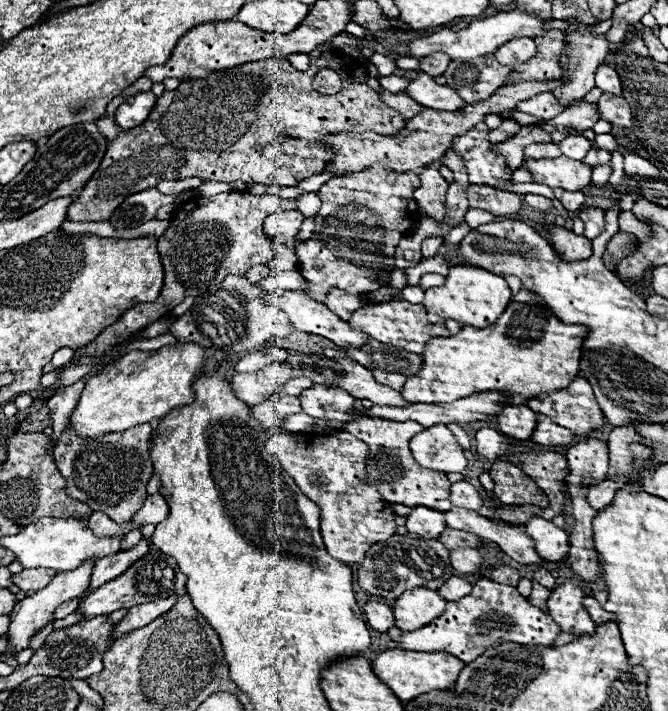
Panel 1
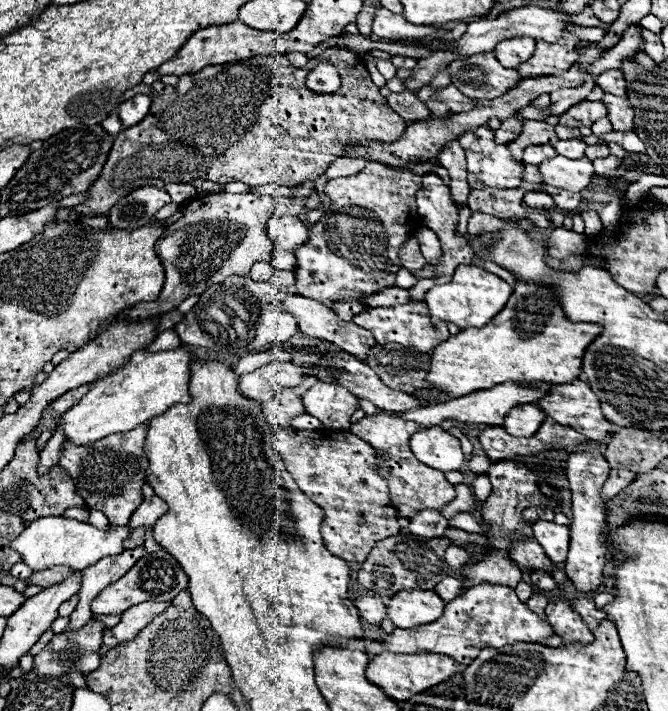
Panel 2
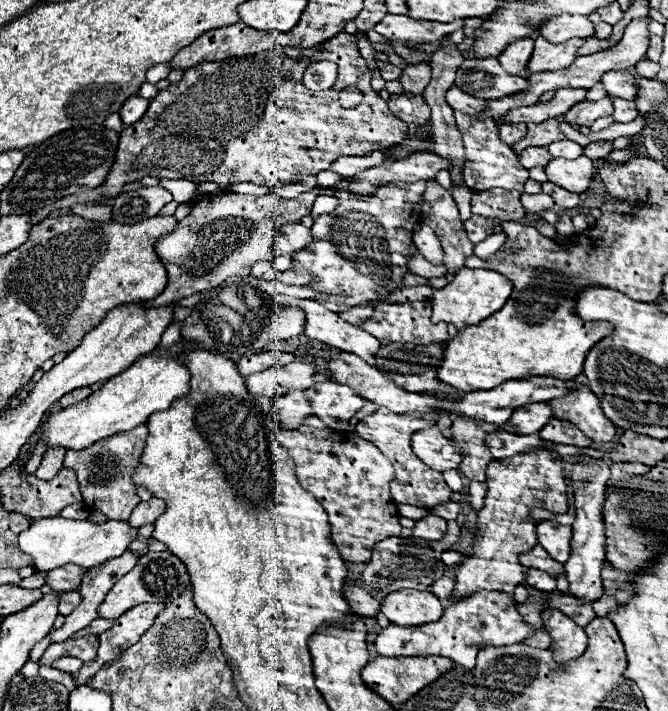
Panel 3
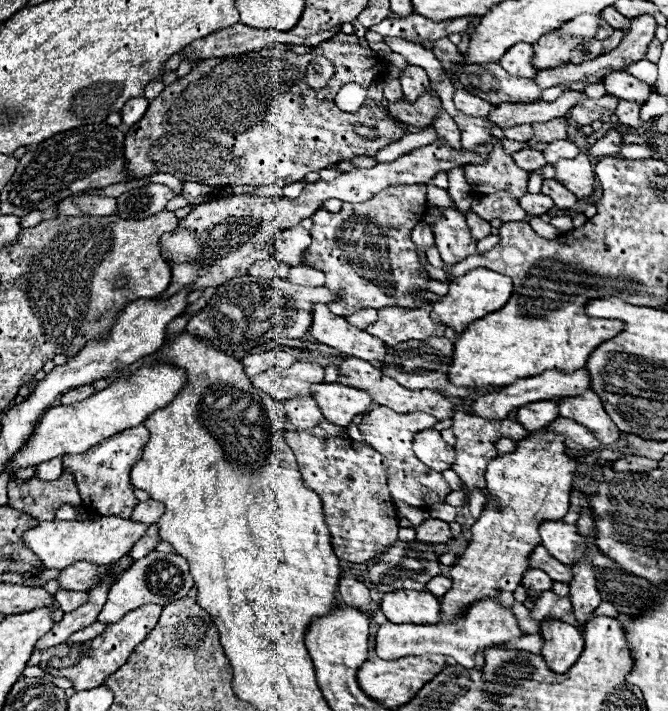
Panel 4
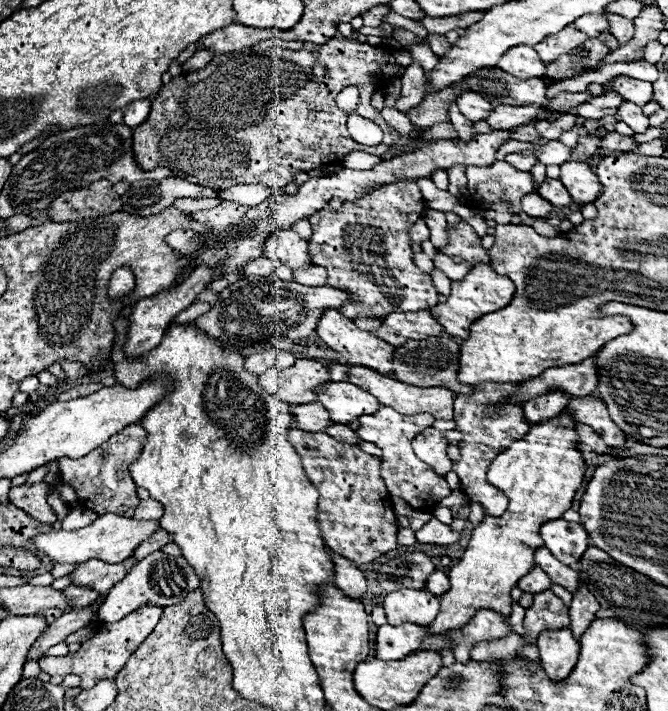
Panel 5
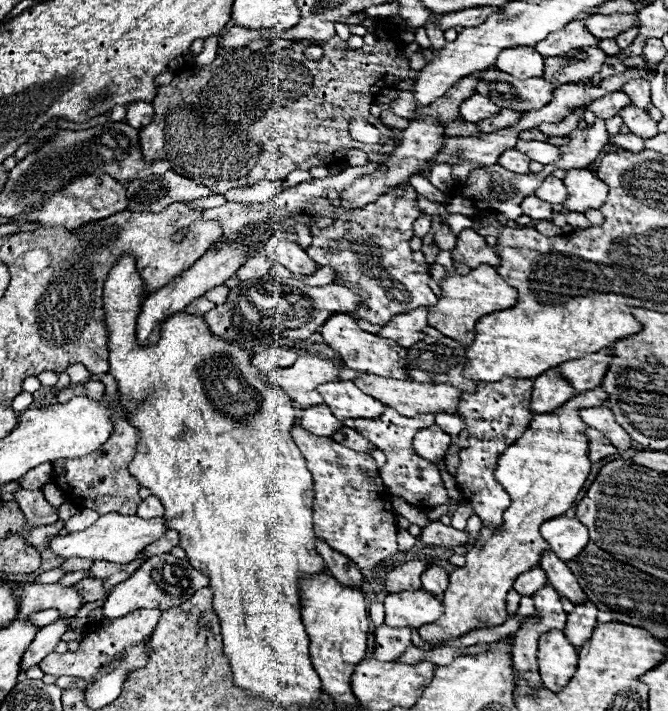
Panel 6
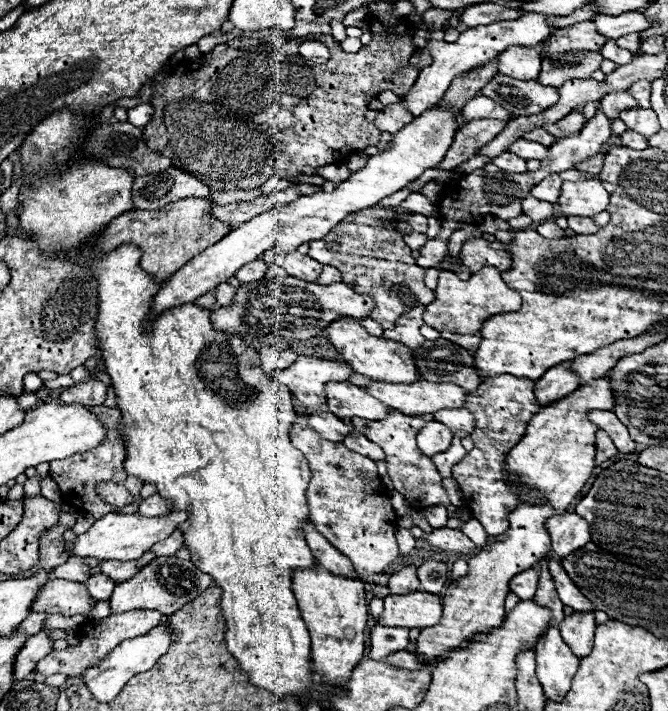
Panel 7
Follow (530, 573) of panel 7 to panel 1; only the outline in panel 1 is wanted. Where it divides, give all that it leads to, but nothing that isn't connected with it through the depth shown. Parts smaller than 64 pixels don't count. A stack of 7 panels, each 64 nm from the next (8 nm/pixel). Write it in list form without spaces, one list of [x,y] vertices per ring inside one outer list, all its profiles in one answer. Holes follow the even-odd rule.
[[[538,568],[536,572],[534,572],[534,580],[538,580],[542,586],[546,586],[546,588],[554,588],[556,586],[556,578],[546,570],[546,568]]]

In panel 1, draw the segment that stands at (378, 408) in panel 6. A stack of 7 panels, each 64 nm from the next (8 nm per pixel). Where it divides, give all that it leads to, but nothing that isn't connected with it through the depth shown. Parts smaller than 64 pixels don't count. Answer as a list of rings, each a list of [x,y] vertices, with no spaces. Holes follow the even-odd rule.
[[[310,386],[298,398],[308,416],[330,420],[336,428],[344,428],[344,414],[354,406],[354,396],[330,386]]]

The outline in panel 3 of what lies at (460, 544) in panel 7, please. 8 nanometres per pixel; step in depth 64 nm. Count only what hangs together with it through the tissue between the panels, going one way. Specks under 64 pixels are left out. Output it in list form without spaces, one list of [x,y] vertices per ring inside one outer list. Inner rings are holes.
[[[428,514],[420,520],[414,522],[412,528],[416,538],[424,538],[424,540],[442,540],[442,536],[446,534],[446,520],[438,518],[434,514]]]

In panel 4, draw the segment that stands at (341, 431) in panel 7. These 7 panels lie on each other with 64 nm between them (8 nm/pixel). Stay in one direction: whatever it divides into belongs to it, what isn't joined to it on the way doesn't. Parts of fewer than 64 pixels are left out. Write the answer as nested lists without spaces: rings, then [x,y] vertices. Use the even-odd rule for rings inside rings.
[[[298,396],[298,398],[290,398],[286,402],[282,402],[284,410],[286,410],[286,422],[296,426],[296,428],[314,428],[322,418],[320,408],[316,406],[316,402],[308,396]]]

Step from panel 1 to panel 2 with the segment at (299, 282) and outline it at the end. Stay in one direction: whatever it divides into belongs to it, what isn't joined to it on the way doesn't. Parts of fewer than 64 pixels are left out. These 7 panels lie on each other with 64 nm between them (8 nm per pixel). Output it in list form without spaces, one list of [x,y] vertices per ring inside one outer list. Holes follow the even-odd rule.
[[[276,270],[270,278],[270,284],[274,286],[294,286],[296,284],[296,278],[292,272],[284,272],[284,270]]]

